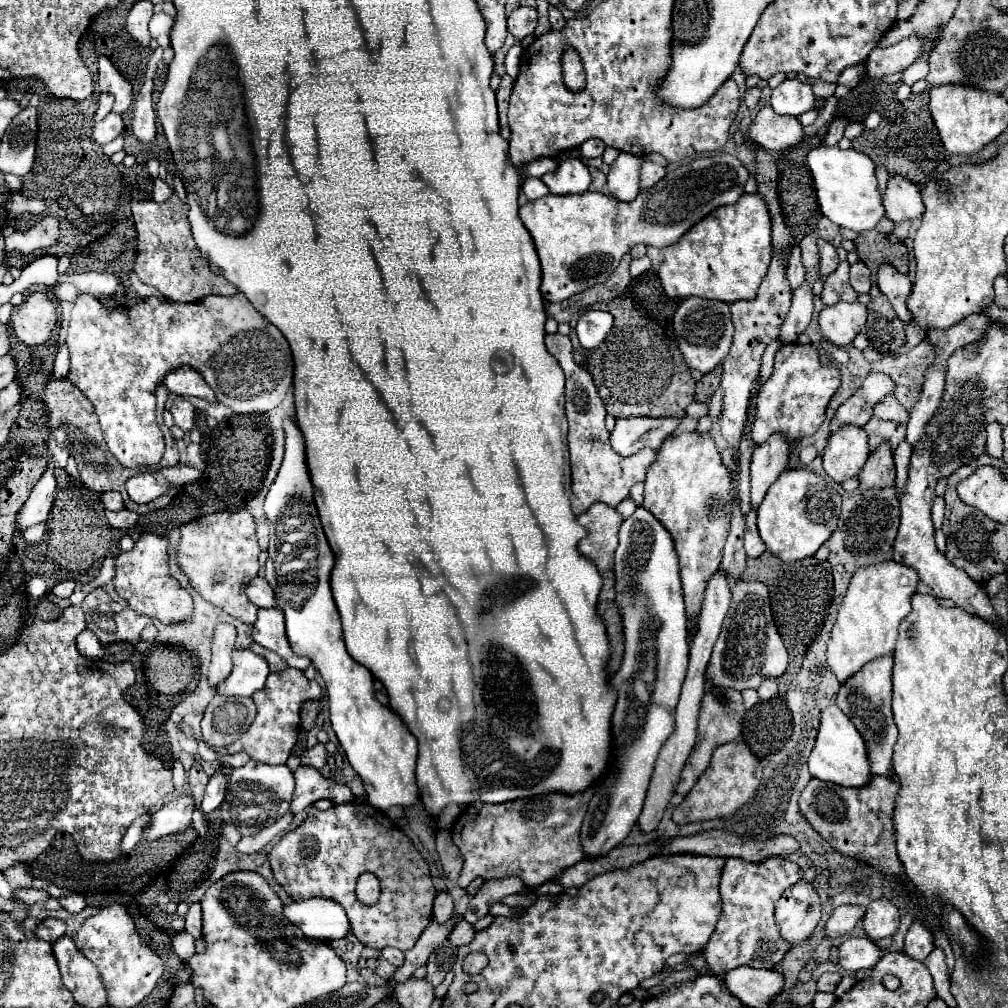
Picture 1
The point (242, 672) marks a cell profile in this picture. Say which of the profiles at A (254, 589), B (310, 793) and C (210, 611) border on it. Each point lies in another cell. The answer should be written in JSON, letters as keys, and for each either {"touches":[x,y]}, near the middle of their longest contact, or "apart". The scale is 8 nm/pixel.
{"A":"apart","B":"apart","C":{"touches":[261,655]}}

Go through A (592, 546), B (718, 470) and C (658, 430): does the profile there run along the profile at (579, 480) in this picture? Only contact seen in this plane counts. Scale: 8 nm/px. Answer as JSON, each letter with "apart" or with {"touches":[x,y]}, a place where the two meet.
{"A":{"touches":[594,503]},"B":{"touches":[649,466]},"C":{"touches":[626,456]}}

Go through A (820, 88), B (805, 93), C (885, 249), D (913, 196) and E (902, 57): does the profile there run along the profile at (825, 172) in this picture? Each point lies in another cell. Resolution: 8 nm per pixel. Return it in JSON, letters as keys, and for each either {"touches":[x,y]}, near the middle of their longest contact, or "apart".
{"A":"apart","B":"apart","C":{"touches":[867,230]},"D":{"touches":[883,204]},"E":"apart"}

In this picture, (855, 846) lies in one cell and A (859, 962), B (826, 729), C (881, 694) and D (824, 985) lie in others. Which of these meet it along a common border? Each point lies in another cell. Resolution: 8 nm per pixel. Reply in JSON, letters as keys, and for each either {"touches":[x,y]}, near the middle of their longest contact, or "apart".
{"A":"apart","B":{"touches":[842,785]},"C":{"touches":[883,774]},"D":"apart"}

